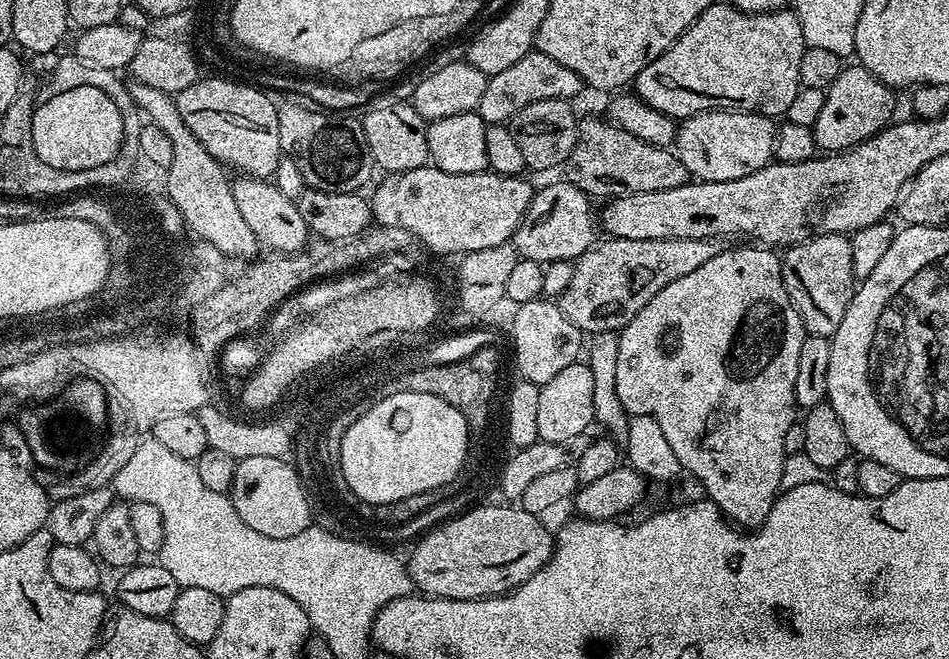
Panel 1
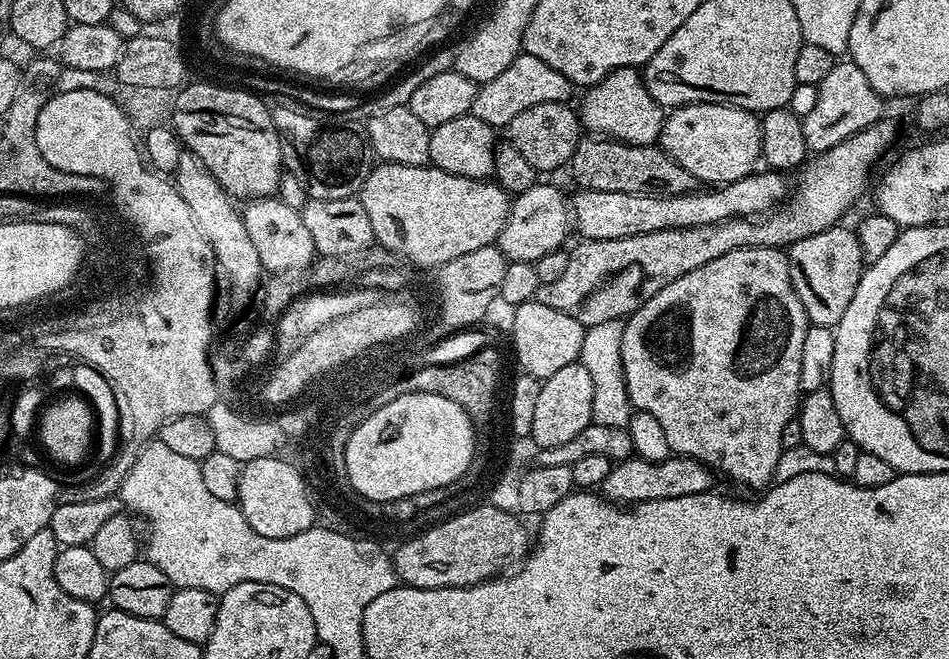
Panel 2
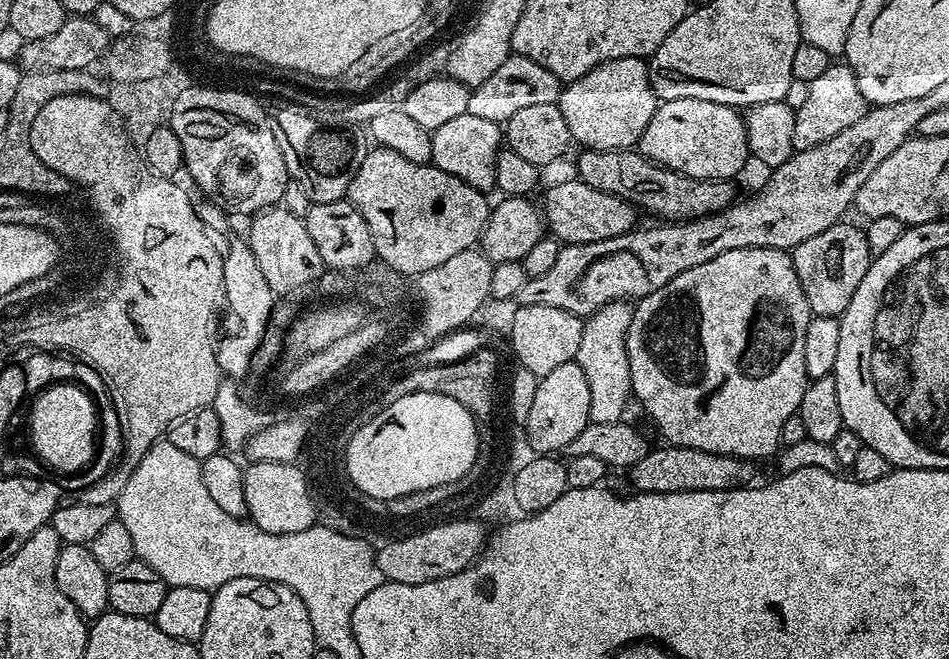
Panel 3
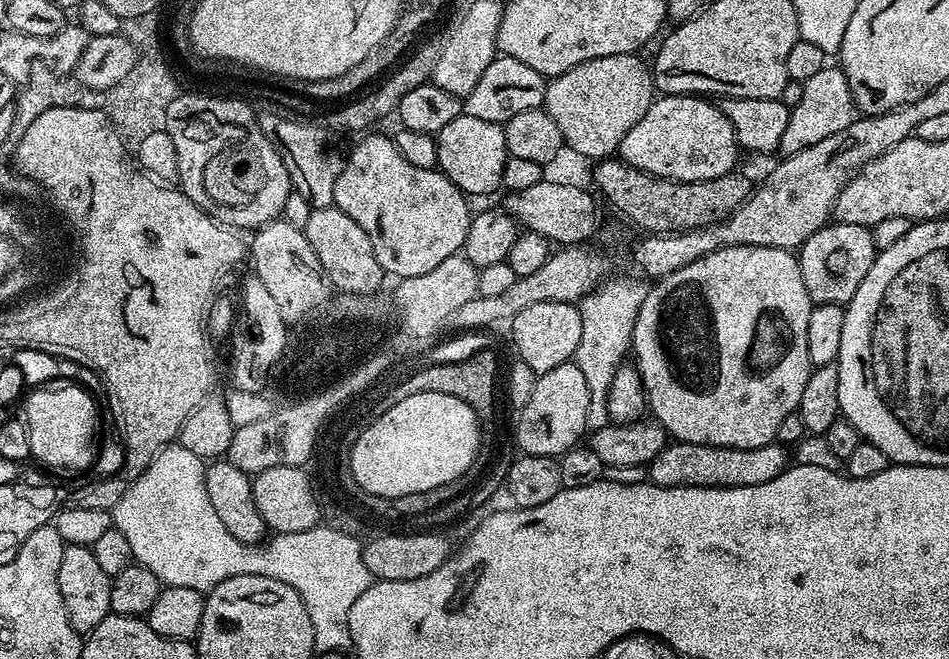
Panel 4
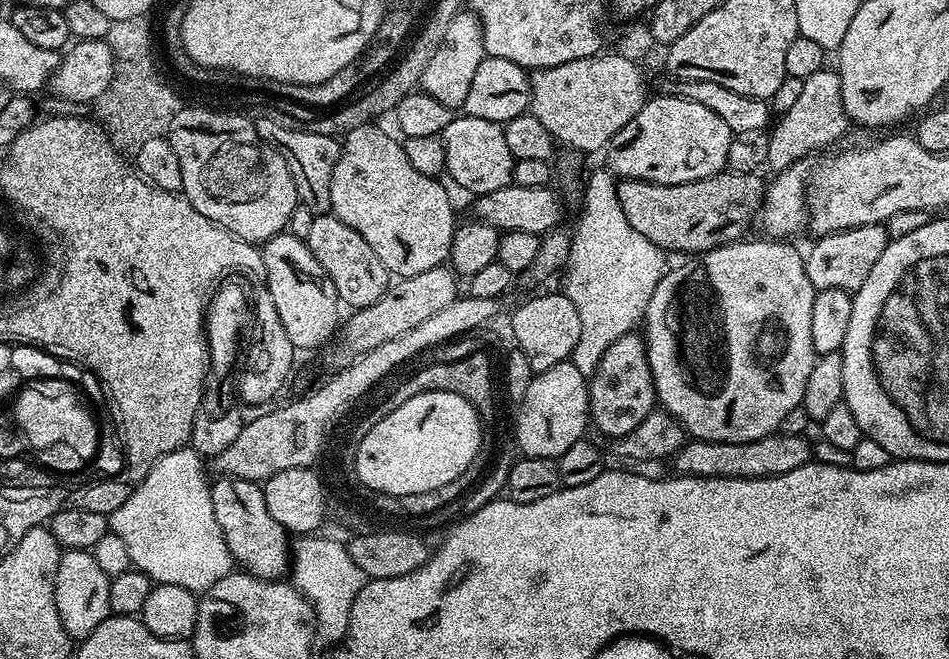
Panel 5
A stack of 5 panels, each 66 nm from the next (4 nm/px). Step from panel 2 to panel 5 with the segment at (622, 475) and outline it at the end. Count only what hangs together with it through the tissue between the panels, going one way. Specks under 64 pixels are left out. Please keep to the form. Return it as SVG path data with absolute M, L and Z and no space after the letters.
M771 432L766 438L754 442L710 442L689 439L675 454L675 471L681 476L725 476L726 478L770 478L778 474L790 474L798 466L809 463L814 448L804 434Z

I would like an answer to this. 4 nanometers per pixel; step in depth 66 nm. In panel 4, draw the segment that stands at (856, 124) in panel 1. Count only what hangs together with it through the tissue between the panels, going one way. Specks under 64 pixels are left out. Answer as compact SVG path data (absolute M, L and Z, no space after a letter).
M826 66L818 70L814 78L803 83L802 98L790 109L790 122L786 122L786 130L782 133L780 152L784 156L798 154L798 150L806 150L814 146L814 142L822 142L822 138L830 138L830 134L846 130L846 126L850 126L858 116L858 109L856 103L852 101L850 86L846 82L843 68Z

